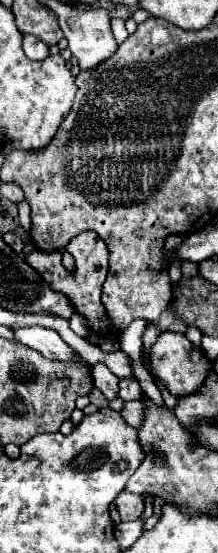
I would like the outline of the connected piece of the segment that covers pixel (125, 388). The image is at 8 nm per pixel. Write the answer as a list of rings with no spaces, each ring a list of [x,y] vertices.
[[[121,379],[119,381],[119,393],[117,393],[123,401],[133,401],[133,399],[143,399],[141,387],[137,379]]]

